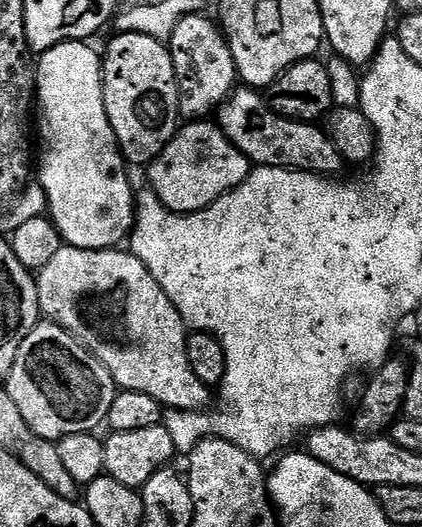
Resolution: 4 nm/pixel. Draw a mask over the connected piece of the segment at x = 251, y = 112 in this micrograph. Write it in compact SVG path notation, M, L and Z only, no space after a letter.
M234 88L225 104L217 110L215 121L230 143L239 147L239 151L243 151L243 155L254 166L295 169L330 179L344 174L341 172L347 169L345 156L339 147L335 147L332 136L320 124L292 121L279 116L258 90Z

